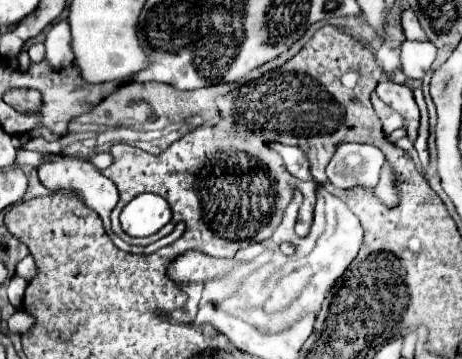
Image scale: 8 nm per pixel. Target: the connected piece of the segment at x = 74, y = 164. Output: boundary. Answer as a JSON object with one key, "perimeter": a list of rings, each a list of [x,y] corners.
{"perimeter":[[[53,156],[53,158],[49,160],[49,164],[43,164],[43,166],[39,168],[39,180],[41,180],[41,184],[43,184],[49,192],[63,192],[63,190],[65,190],[65,192],[79,194],[81,200],[83,200],[91,210],[95,210],[95,212],[101,216],[103,226],[105,226],[107,234],[111,236],[113,244],[115,244],[117,248],[125,250],[125,252],[131,252],[131,254],[151,254],[153,250],[159,250],[159,248],[163,248],[163,246],[169,246],[169,240],[181,238],[181,234],[183,234],[183,230],[185,230],[185,224],[179,222],[179,224],[175,226],[175,230],[173,230],[169,236],[165,236],[165,238],[161,238],[161,240],[157,240],[157,242],[153,242],[153,244],[149,244],[149,246],[129,246],[129,244],[125,244],[125,242],[123,242],[121,238],[117,238],[117,234],[111,230],[111,222],[109,222],[109,214],[111,214],[111,210],[116,206],[119,199],[117,187],[109,178],[105,178],[95,166],[91,166],[91,164],[85,162],[85,160],[79,160],[79,158],[73,158],[73,156]]]}

